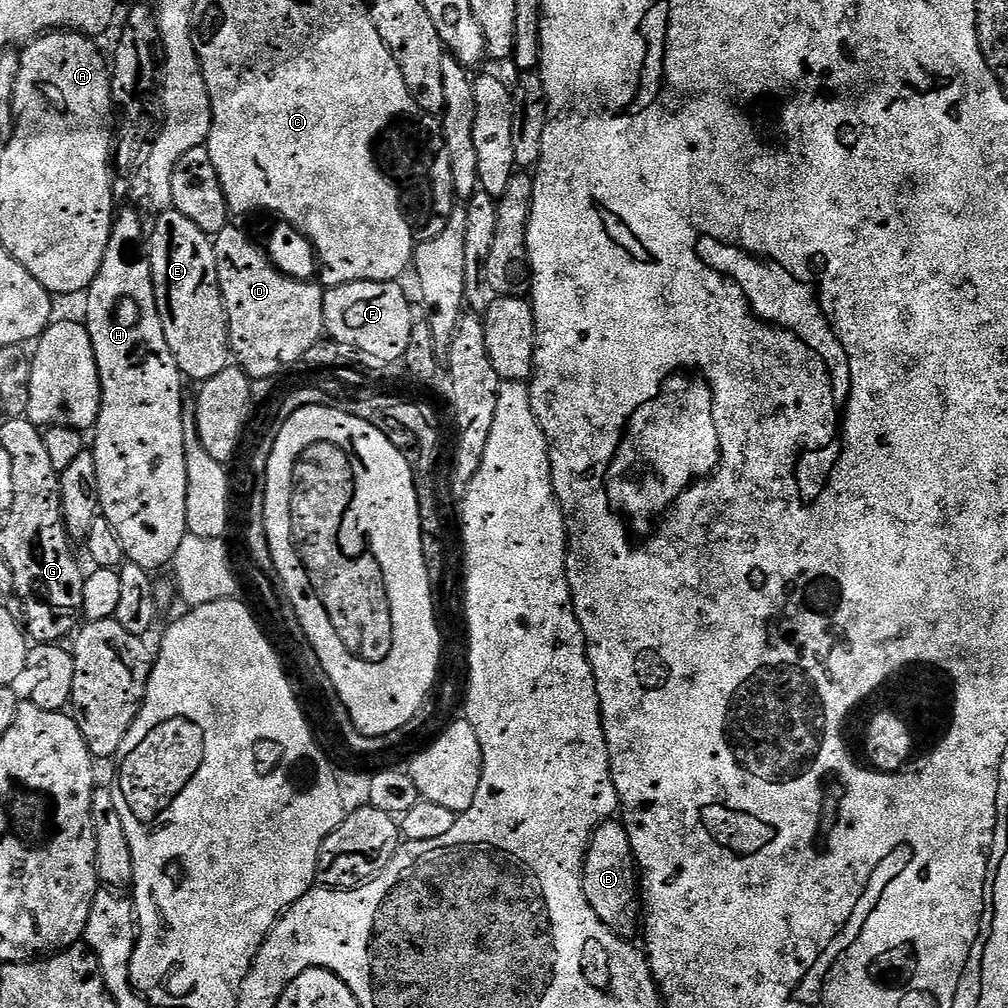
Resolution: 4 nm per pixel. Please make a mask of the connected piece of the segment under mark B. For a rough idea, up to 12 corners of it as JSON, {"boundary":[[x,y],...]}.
{"boundary":[[619,819],[596,827],[584,889],[607,928],[631,937],[642,884]]}

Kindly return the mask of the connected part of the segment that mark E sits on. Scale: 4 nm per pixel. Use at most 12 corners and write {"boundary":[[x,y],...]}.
{"boundary":[[159,213],[146,248],[166,342],[189,381],[230,364],[216,246]]}

